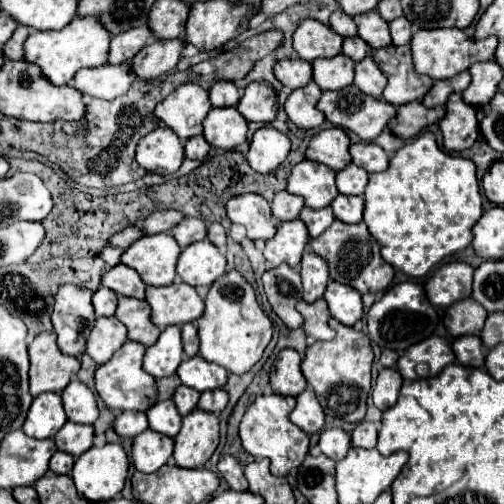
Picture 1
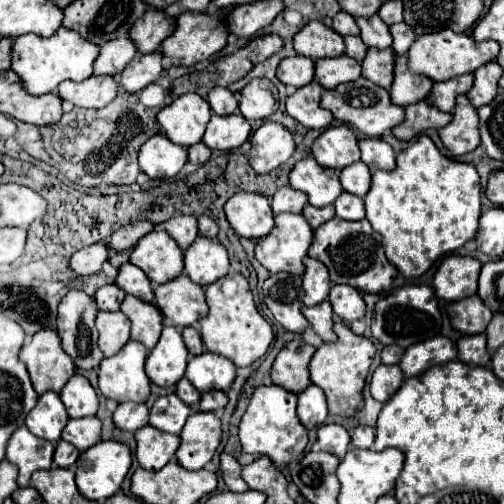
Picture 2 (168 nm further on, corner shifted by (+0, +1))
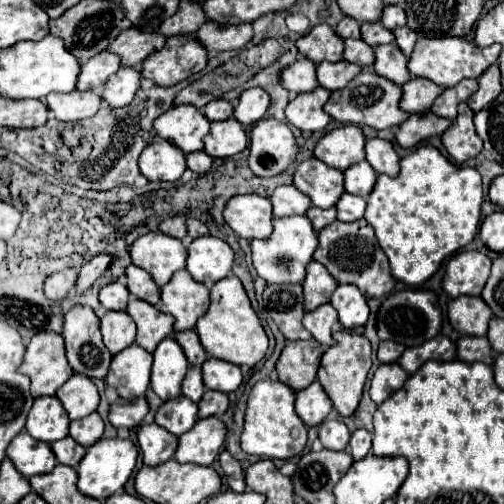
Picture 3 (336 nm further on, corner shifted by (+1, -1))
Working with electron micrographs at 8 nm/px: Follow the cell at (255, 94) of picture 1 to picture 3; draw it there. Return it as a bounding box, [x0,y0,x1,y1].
[235,89,269,125]

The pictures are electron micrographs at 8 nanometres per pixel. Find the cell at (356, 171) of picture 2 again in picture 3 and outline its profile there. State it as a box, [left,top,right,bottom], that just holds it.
[343,161,377,199]

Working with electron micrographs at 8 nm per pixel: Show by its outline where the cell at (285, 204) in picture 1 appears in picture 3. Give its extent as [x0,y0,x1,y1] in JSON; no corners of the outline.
[271,185,311,217]

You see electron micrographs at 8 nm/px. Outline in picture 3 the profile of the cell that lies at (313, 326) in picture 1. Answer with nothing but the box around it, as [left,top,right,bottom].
[303,303,337,347]

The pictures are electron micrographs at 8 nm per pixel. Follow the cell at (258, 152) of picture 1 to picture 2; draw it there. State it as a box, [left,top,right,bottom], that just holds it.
[250,121,296,175]

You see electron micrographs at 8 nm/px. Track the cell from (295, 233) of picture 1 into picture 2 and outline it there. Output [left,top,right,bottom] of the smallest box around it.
[256,213,312,275]

